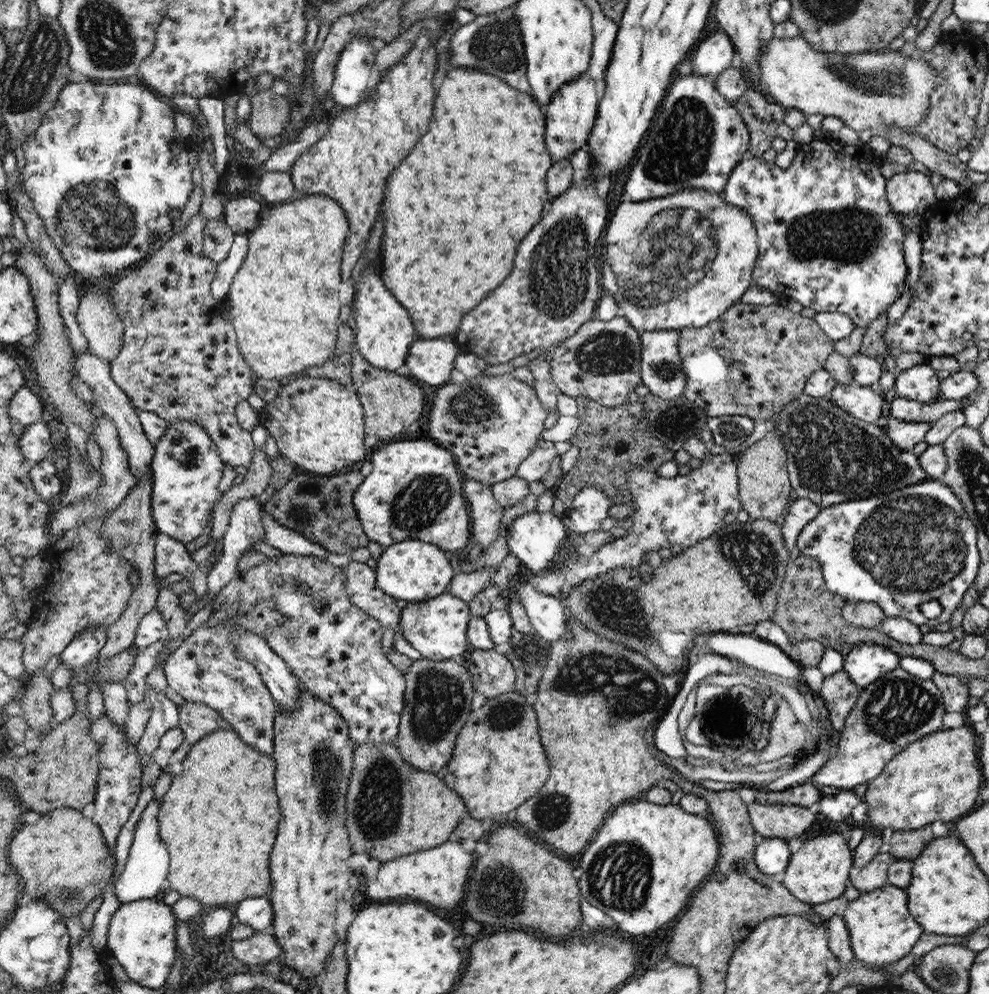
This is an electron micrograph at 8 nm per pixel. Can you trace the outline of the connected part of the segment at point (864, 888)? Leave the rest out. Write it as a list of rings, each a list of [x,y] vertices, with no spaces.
[[[878,853],[864,868],[856,871],[851,884],[860,892],[868,893],[889,884],[889,866],[896,859],[890,853]]]

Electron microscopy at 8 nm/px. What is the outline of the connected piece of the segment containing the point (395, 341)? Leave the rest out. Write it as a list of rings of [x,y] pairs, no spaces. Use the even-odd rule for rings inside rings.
[[[362,270],[358,278],[358,294],[352,306],[351,324],[355,333],[355,345],[359,353],[382,372],[395,371],[405,364],[409,350],[416,340],[415,326],[410,314],[398,300],[384,288],[374,270]]]

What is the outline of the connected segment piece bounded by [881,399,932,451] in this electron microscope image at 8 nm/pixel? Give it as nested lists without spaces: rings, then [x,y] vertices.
[[[883,399],[881,416],[888,419],[886,428],[889,430],[889,437],[901,450],[912,451],[918,442],[925,440],[925,434],[932,426],[931,422],[904,422],[894,418],[889,409],[890,404]]]

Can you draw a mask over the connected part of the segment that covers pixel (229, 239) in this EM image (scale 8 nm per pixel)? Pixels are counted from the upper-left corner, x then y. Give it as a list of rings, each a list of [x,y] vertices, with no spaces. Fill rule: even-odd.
[[[224,218],[207,219],[202,231],[202,252],[214,262],[222,262],[228,257],[236,235]]]

